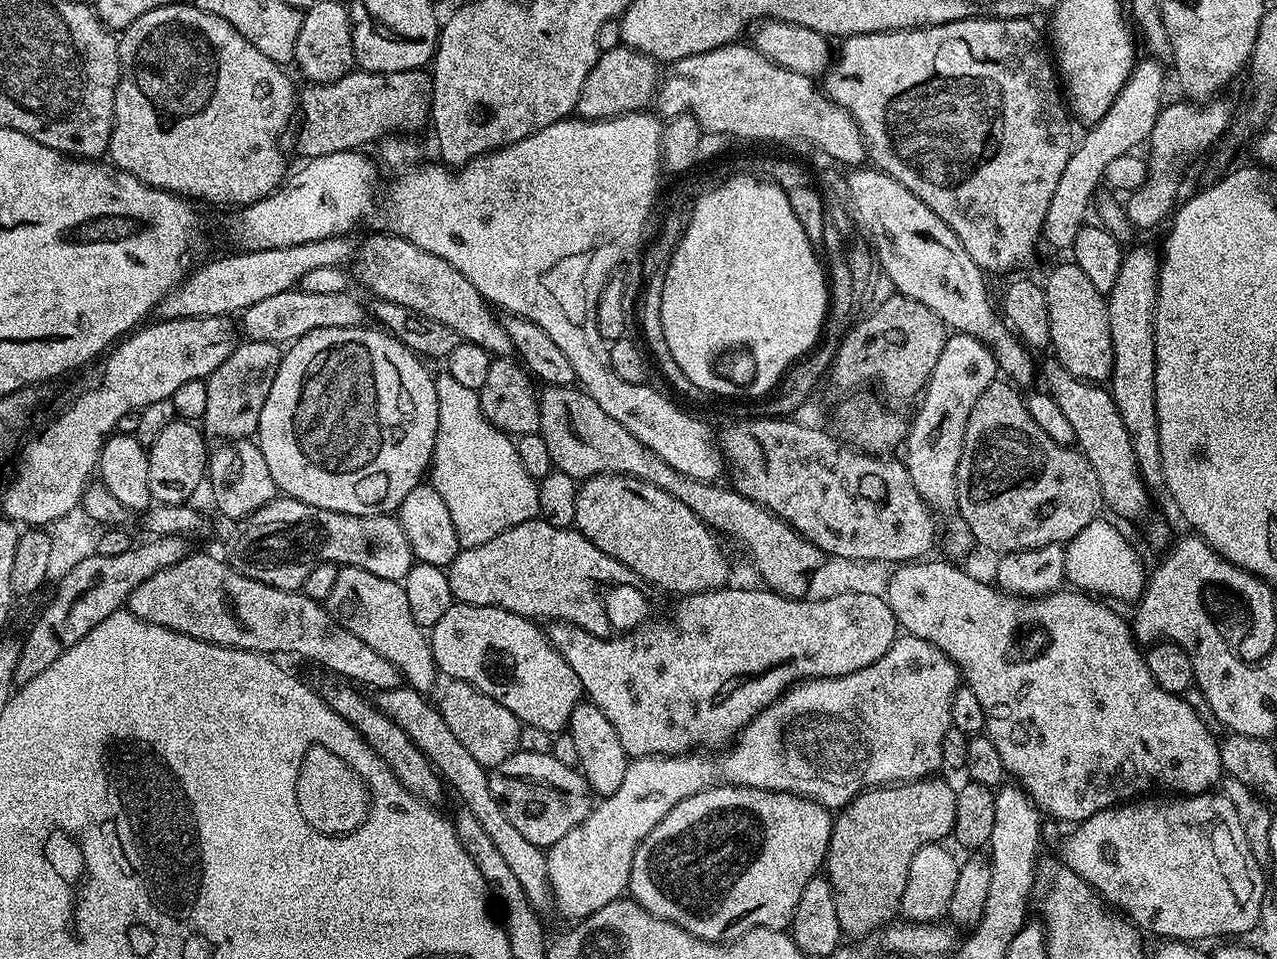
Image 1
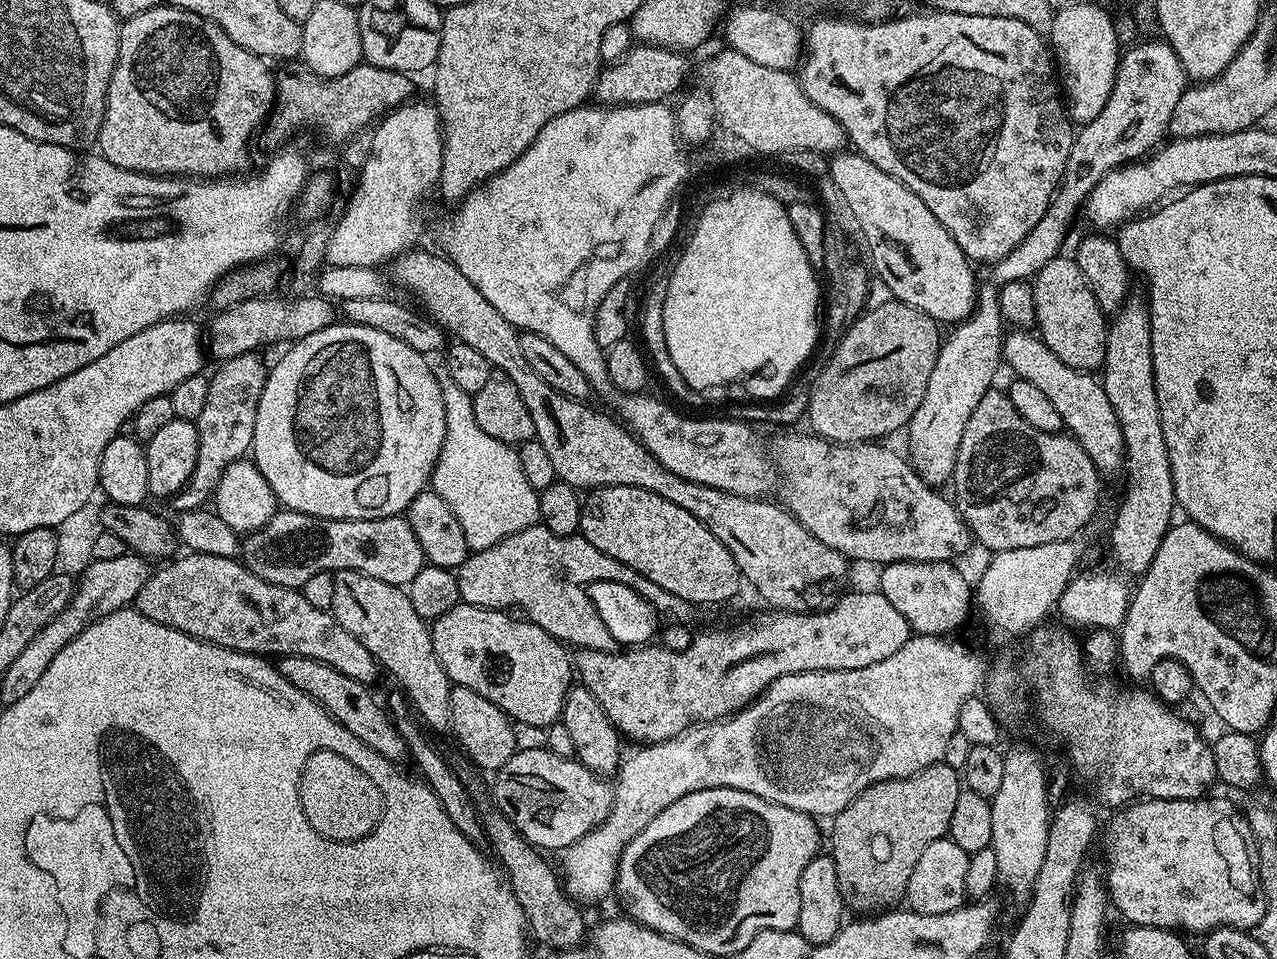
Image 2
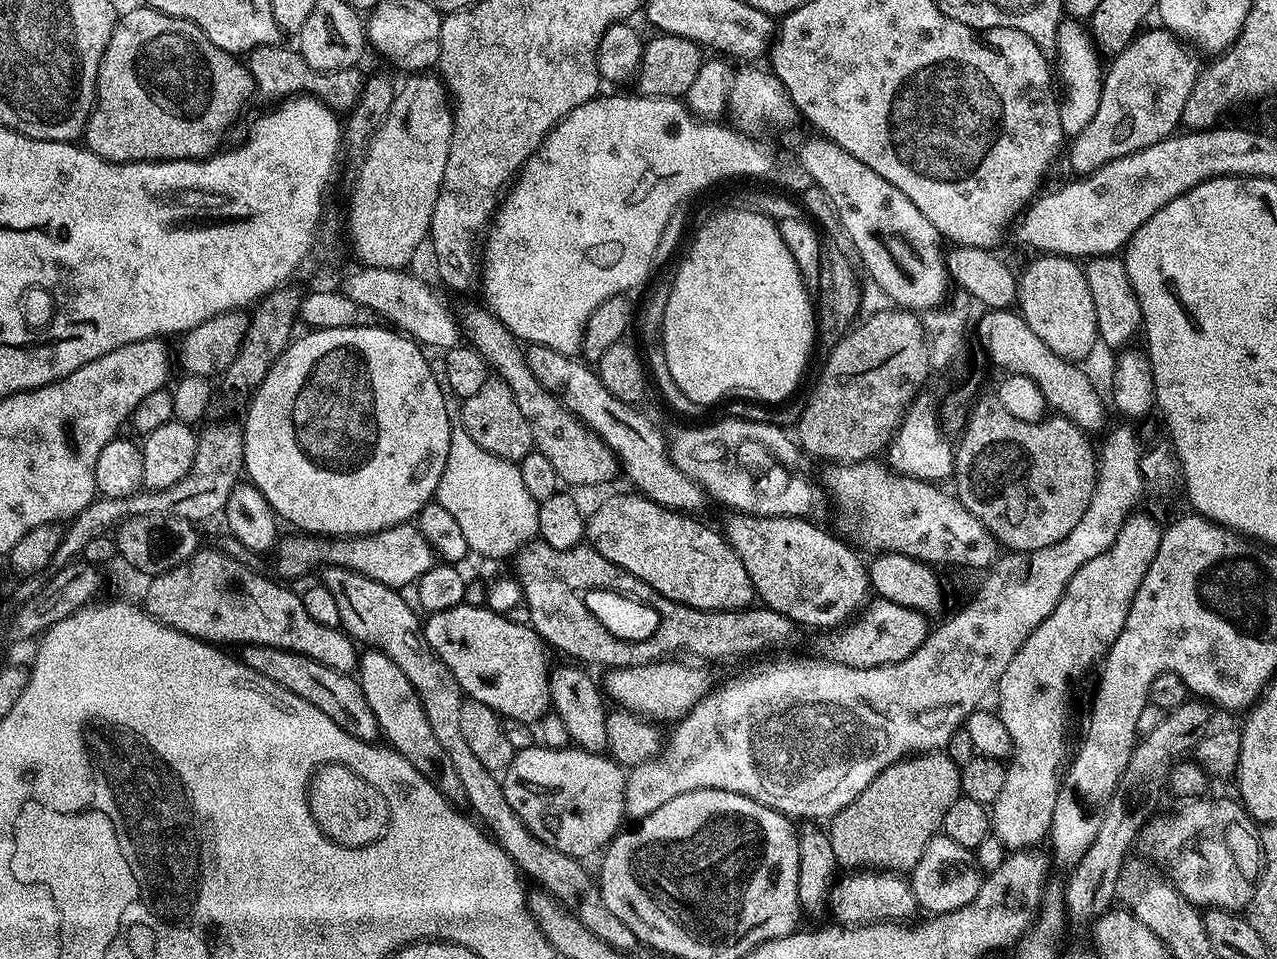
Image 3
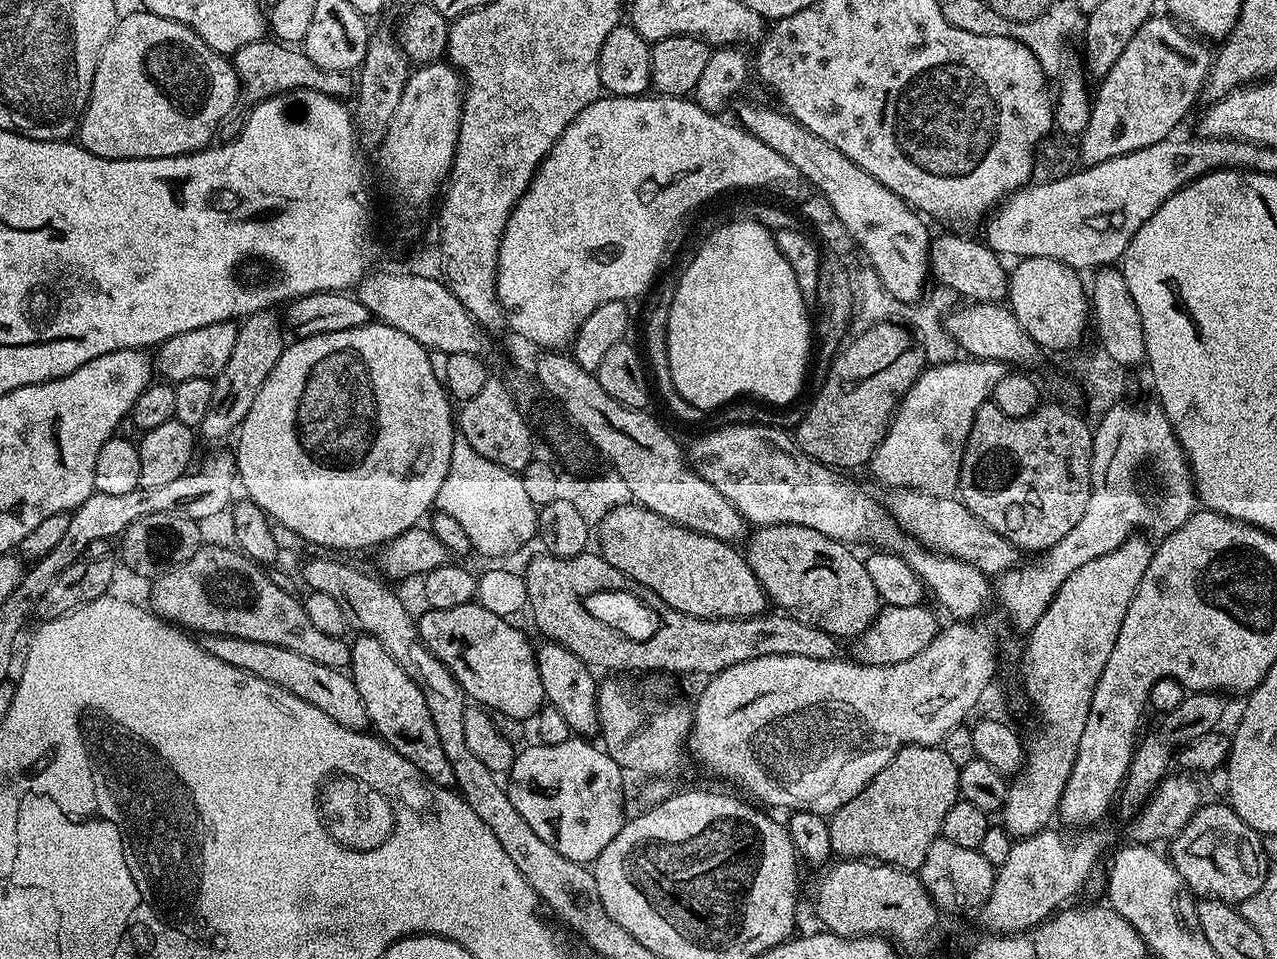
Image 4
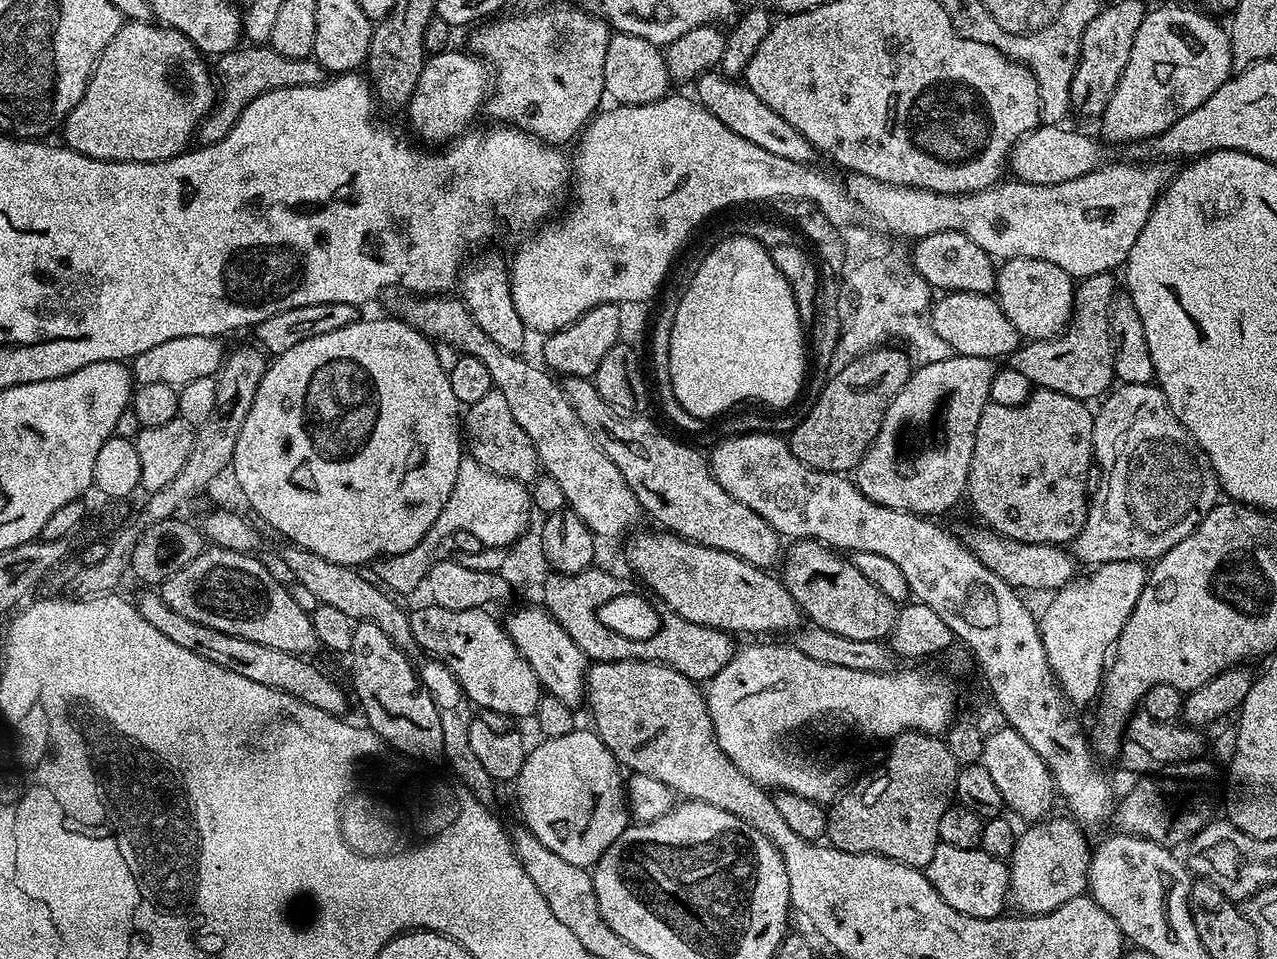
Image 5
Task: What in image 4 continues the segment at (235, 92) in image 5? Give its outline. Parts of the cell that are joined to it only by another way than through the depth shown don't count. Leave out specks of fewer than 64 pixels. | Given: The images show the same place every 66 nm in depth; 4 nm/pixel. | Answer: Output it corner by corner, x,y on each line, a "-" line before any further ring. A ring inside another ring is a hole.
272,38
242,46
231,57
231,61
240,76
243,103
248,103
248,106
255,106
271,96
283,96
301,90
321,92
337,98
351,97
354,92
354,80
351,75
322,70
322,66
314,66
314,62
310,62
310,58
306,58
306,54
299,47
281,44

